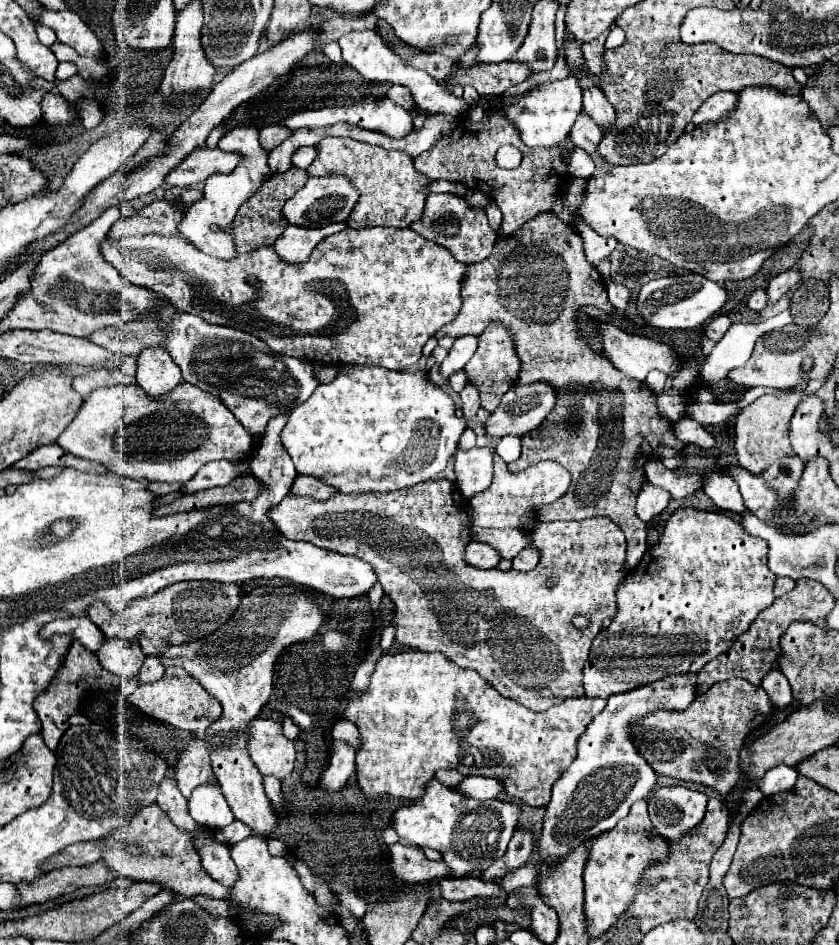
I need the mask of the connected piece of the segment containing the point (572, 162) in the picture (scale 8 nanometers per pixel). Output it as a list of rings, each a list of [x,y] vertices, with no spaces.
[[[579,147],[563,151],[563,161],[567,161],[567,175],[571,179],[589,179],[595,171],[593,159]]]

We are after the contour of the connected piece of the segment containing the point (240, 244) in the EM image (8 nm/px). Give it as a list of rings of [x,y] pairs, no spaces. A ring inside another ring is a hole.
[[[293,167],[285,173],[275,173],[263,183],[263,187],[251,199],[247,199],[241,205],[233,225],[229,229],[229,233],[233,235],[235,247],[237,247],[237,255],[247,255],[247,253],[253,253],[255,249],[259,249],[261,245],[271,245],[275,241],[275,237],[279,237],[279,233],[283,233],[283,229],[287,227],[287,221],[283,221],[283,205],[287,203],[287,199],[291,195],[295,195],[295,191],[299,191],[305,185],[307,177],[309,175],[297,167]]]

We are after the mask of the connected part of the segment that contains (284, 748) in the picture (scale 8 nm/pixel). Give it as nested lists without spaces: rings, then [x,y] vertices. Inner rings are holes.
[[[255,719],[249,725],[249,757],[255,763],[255,767],[261,771],[261,775],[275,775],[279,779],[287,777],[293,771],[293,763],[295,763],[295,745],[293,741],[289,741],[283,731],[281,731],[281,723],[271,721],[271,719]]]

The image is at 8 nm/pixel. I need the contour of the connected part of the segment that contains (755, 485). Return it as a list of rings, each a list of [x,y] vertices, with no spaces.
[[[731,467],[729,475],[737,481],[743,501],[745,501],[745,507],[753,515],[757,515],[761,521],[771,521],[773,513],[781,509],[781,503],[775,497],[775,491],[765,487],[763,477],[753,475],[753,473],[745,471],[743,467]]]

